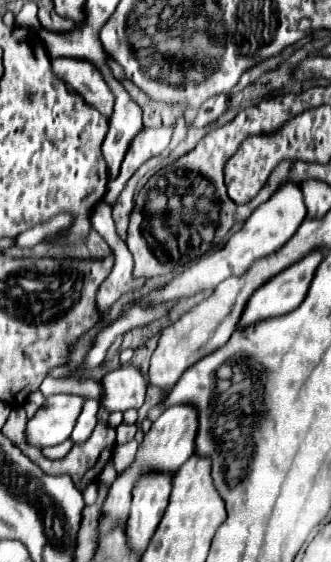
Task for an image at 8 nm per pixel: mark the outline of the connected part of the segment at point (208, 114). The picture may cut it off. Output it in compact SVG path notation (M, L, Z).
M220 94L208 99L200 108L198 115L194 120L194 126L198 128L205 127L216 121L216 118L226 112L229 107L230 98Z

